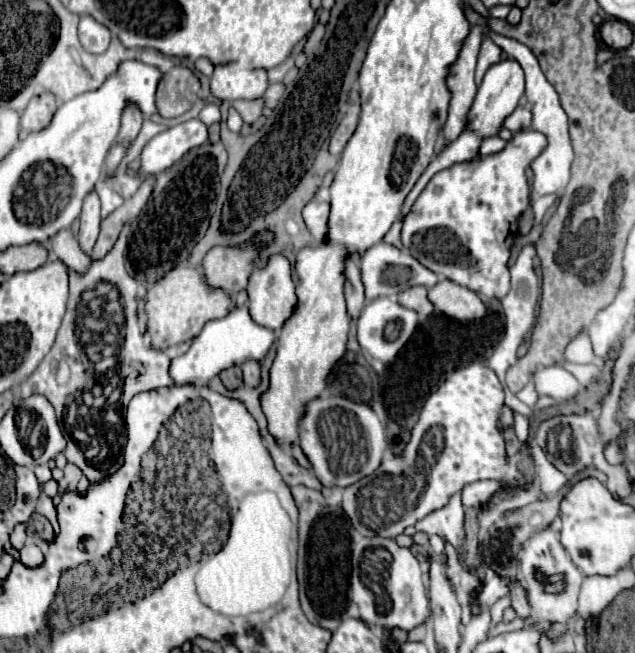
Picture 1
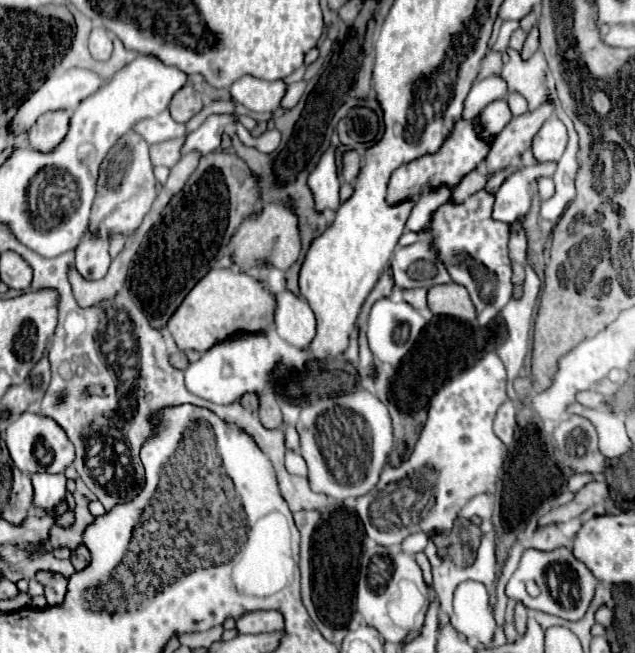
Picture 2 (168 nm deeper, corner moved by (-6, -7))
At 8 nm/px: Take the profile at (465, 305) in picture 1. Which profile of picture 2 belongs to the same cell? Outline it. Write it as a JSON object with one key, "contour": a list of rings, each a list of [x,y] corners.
{"contour":[[[458,283],[430,287],[428,289],[428,307],[436,315],[450,315],[456,319],[466,319],[466,321],[476,319],[476,309],[470,301],[470,295]]]}

